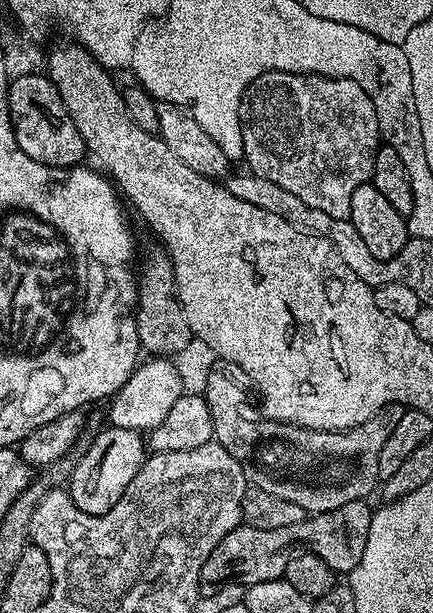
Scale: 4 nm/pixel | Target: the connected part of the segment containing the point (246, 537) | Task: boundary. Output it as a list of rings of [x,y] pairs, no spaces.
[[[365,500],[347,502],[347,506],[335,506],[335,510],[306,515],[299,526],[283,526],[283,530],[259,530],[244,522],[238,524],[227,538],[223,538],[223,542],[219,542],[219,546],[215,546],[215,550],[211,550],[211,558],[203,562],[202,589],[214,590],[227,583],[248,586],[255,582],[282,579],[290,550],[313,552],[323,558],[335,574],[357,571],[359,558],[363,558],[367,550],[367,534],[373,532],[374,509],[367,505]]]

